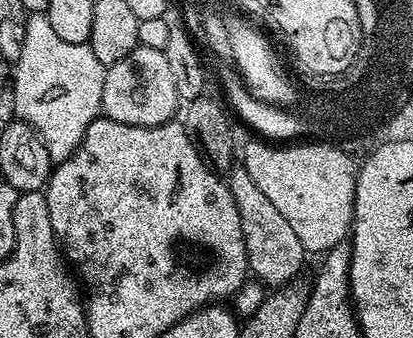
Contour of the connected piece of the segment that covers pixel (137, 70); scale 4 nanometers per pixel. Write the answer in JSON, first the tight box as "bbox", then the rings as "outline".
{"bbox":[102,45,180,127],"outline":[[[139,45],[124,55],[120,63],[107,68],[102,113],[108,119],[128,123],[132,127],[156,127],[175,120],[178,107],[180,109],[175,80],[172,79],[171,65],[165,59],[163,50]]]}

